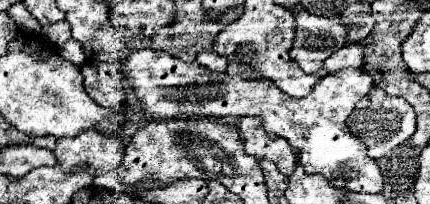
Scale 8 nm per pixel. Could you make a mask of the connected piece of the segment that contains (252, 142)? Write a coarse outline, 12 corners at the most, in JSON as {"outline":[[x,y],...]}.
{"outline":[[259,117],[236,126],[246,154],[292,174],[298,156],[284,138],[264,132]]}

